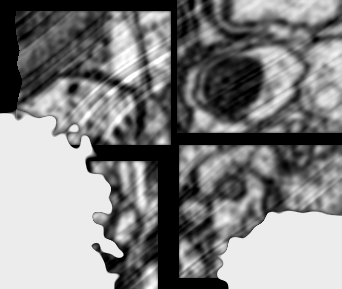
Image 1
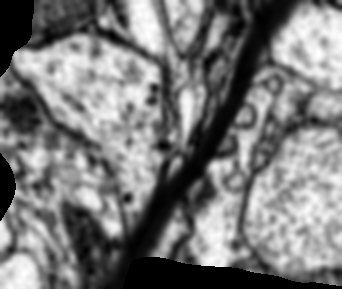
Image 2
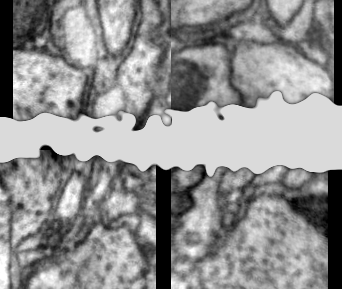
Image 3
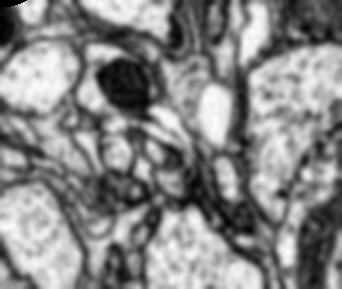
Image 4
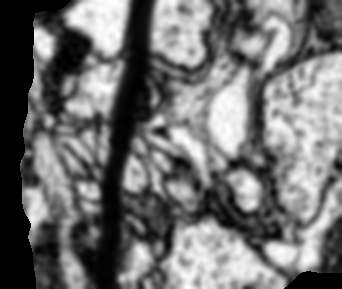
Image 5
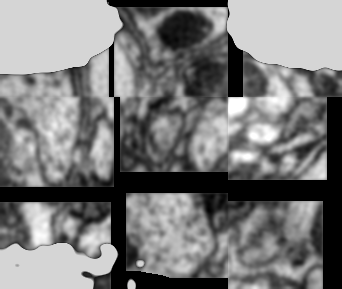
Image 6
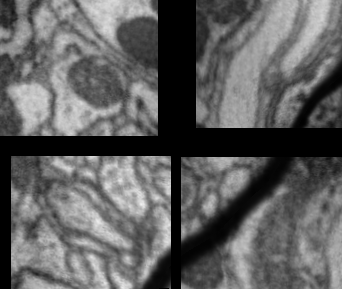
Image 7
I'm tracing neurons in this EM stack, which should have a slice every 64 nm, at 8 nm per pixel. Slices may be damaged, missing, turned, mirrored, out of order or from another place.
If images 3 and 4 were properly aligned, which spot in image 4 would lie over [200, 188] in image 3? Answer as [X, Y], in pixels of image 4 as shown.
[104, 165]

